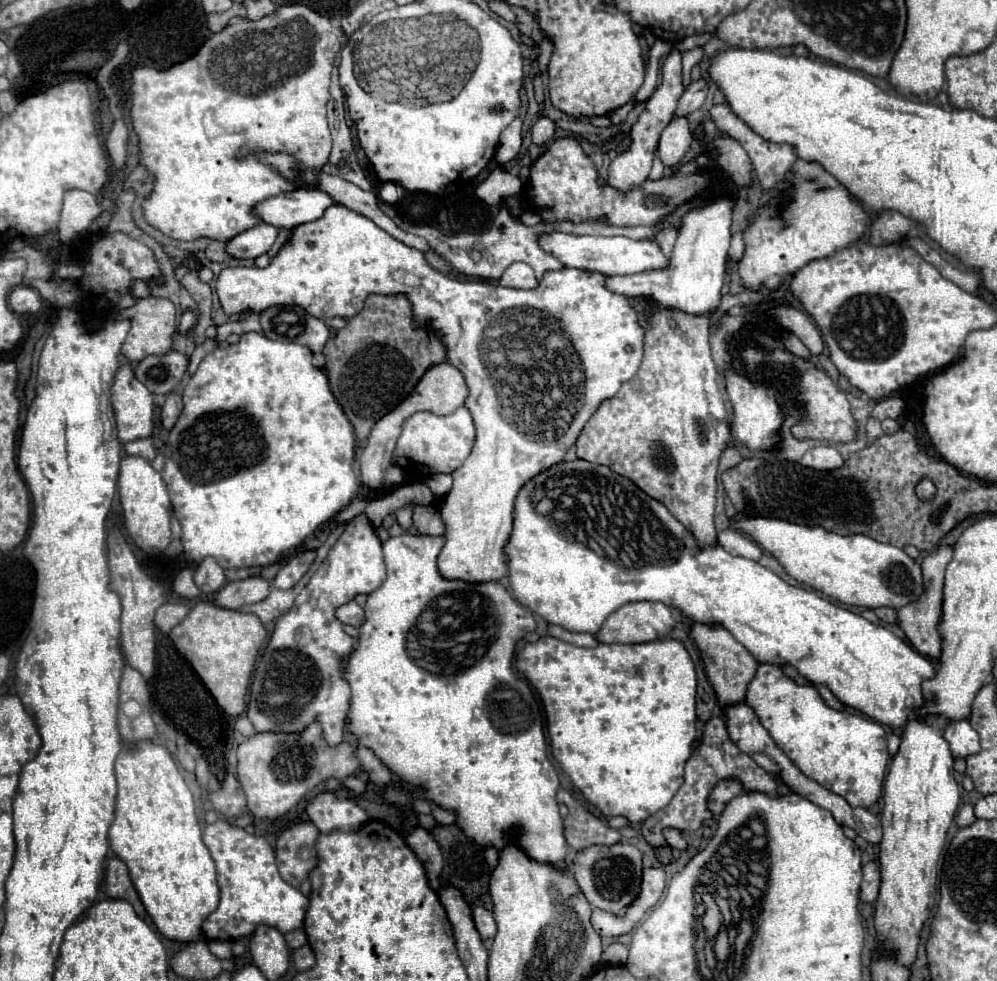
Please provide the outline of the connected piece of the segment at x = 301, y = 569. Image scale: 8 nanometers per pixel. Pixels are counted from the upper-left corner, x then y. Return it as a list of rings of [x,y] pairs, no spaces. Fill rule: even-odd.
[[[306,550],[302,554],[296,554],[294,558],[290,558],[276,574],[274,578],[274,586],[280,588],[280,590],[288,590],[292,588],[310,568],[310,564],[314,562],[316,558],[316,552],[314,550]]]

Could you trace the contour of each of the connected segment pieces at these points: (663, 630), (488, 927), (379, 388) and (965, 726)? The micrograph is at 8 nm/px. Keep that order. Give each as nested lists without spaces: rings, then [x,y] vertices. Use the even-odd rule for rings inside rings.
[[[630,602],[608,616],[596,638],[604,644],[640,644],[668,636],[676,626],[672,608],[662,602]]]
[[[475,905],[472,908],[472,918],[474,918],[474,924],[476,924],[482,940],[496,936],[496,920],[494,920],[494,916],[492,916],[490,910]]]
[[[370,294],[364,310],[328,340],[324,358],[330,388],[352,422],[358,440],[366,442],[370,428],[410,394],[422,374],[432,364],[446,360],[446,350],[432,332],[412,328],[406,296]]]
[[[968,720],[950,722],[944,728],[944,740],[950,744],[950,752],[954,758],[968,758],[970,754],[978,754],[980,740],[976,730]]]

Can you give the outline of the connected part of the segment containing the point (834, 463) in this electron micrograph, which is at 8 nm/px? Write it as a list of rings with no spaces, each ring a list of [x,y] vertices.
[[[824,444],[824,446],[808,450],[802,456],[800,464],[806,468],[814,468],[814,470],[836,470],[844,464],[844,458],[840,456],[840,452],[834,446]]]

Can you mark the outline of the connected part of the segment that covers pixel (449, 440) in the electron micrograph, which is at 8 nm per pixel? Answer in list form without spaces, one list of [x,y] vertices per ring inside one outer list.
[[[460,406],[454,414],[438,416],[432,412],[416,412],[402,424],[402,434],[394,450],[394,462],[406,472],[418,476],[452,474],[468,458],[474,444],[474,422],[468,408]]]

